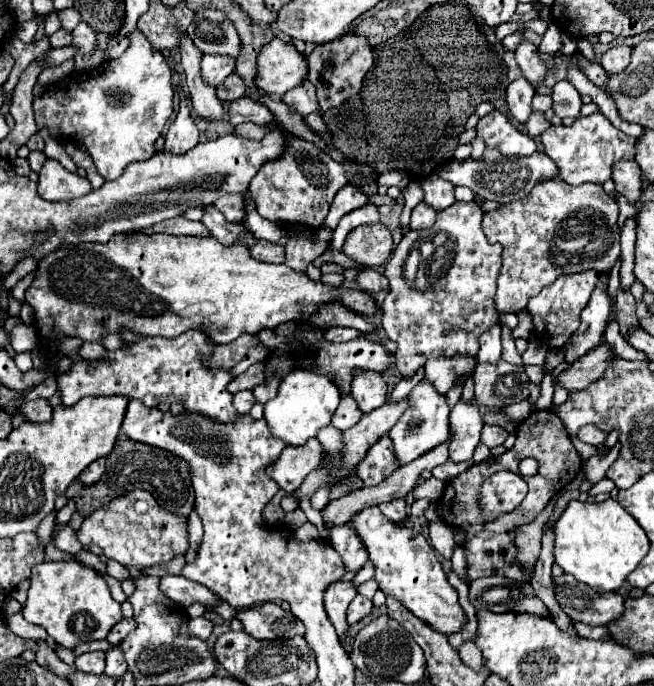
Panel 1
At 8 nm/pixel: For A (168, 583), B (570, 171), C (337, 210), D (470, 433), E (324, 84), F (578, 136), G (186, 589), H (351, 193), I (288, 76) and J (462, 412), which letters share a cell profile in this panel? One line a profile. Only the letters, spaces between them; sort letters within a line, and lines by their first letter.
A G
B F
C H
D J
E
I

